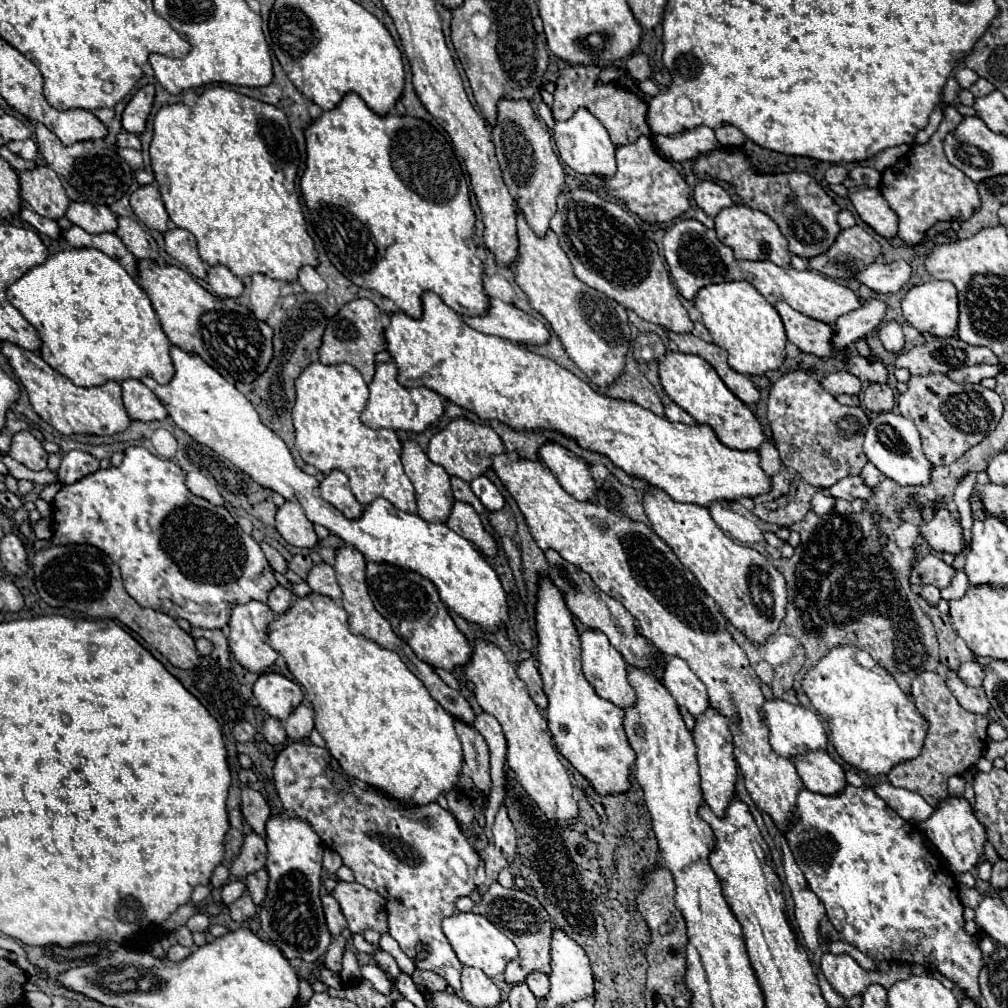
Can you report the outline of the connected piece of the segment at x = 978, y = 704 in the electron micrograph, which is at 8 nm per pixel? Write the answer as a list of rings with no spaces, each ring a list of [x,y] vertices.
[[[950,672],[948,674],[948,680],[946,680],[948,688],[952,690],[952,694],[958,698],[960,706],[966,708],[968,712],[974,712],[974,714],[988,714],[990,710],[990,702],[984,694],[982,688],[970,688],[966,686],[956,672]]]

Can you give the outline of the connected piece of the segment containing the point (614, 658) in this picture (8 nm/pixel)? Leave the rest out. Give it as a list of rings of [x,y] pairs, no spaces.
[[[600,630],[582,632],[580,642],[582,642],[582,670],[584,670],[586,680],[594,686],[596,694],[620,708],[632,706],[636,700],[636,694],[626,678],[626,662],[622,658],[622,654],[608,642],[608,638],[604,634],[600,634]]]

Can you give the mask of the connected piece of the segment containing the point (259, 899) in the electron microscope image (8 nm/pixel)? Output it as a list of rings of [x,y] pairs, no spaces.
[[[258,870],[256,874],[250,874],[246,878],[246,886],[248,886],[248,892],[254,900],[254,904],[262,904],[264,898],[266,898],[266,890],[268,890],[268,872],[266,870]]]

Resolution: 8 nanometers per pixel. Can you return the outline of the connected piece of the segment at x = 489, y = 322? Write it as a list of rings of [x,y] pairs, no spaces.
[[[490,298],[490,308],[484,314],[462,316],[462,320],[478,332],[520,344],[544,344],[550,336],[540,320],[498,298]]]

